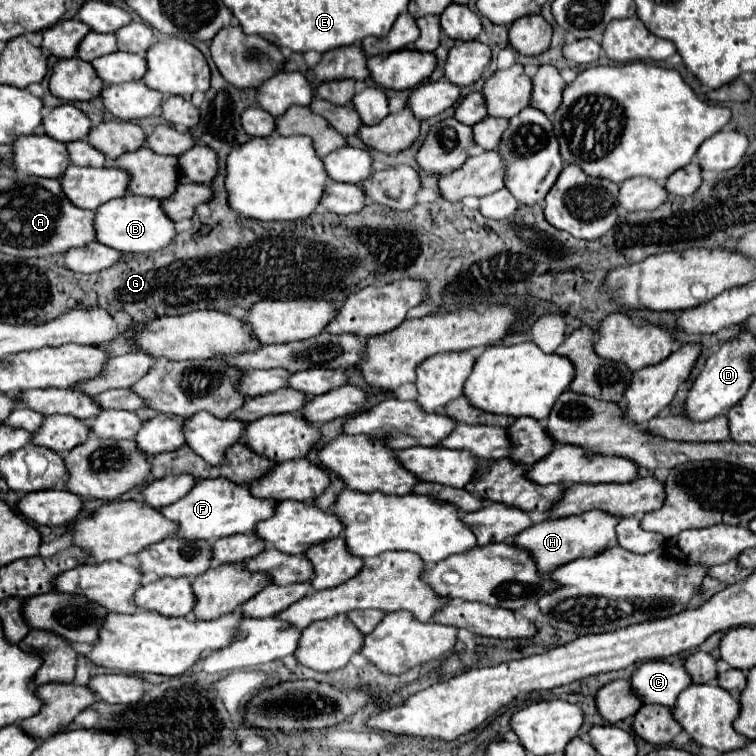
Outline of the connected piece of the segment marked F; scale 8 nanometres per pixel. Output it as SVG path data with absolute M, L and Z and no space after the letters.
M214 478L214 480L198 480L194 488L186 496L182 496L182 500L162 506L160 512L168 520L178 524L174 538L212 542L232 534L252 534L260 520L266 520L274 514L274 508L276 508L274 500L254 498L248 486L234 484L226 478Z

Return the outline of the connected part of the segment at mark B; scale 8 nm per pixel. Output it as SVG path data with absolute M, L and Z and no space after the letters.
M126 194L124 198L116 198L116 200L110 200L108 204L102 204L96 212L94 228L96 228L98 242L120 252L144 252L144 254L156 252L166 248L176 236L174 222L162 210L160 200L134 196L134 194Z

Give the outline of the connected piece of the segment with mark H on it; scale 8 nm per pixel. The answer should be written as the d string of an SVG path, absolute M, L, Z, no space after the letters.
M590 510L590 512L578 514L578 516L560 518L560 520L544 520L532 528L526 528L518 536L514 536L510 542L516 548L526 550L536 560L538 574L546 576L550 570L554 570L566 562L572 562L582 556L596 556L596 554L604 552L606 548L618 546L616 532L614 532L616 524L618 524L616 516L610 516L600 510Z

